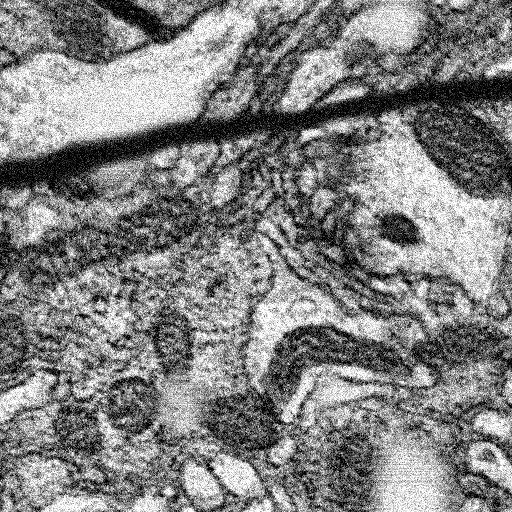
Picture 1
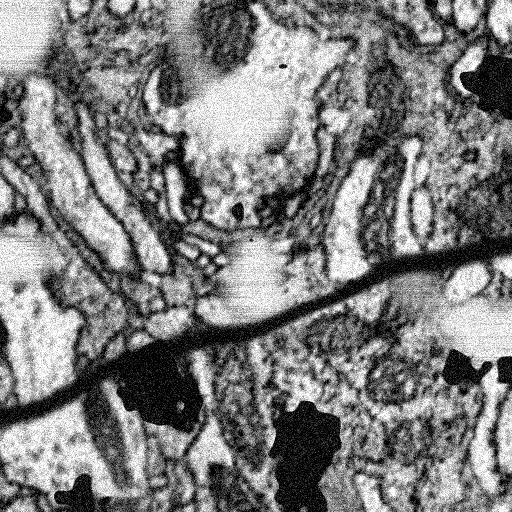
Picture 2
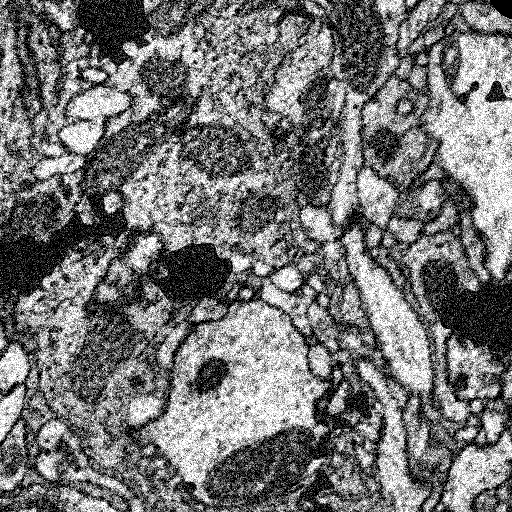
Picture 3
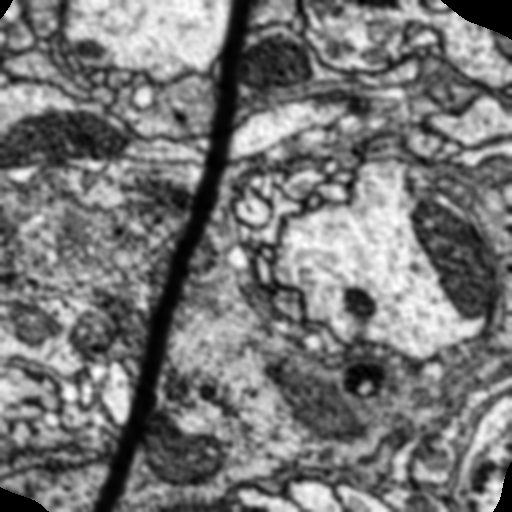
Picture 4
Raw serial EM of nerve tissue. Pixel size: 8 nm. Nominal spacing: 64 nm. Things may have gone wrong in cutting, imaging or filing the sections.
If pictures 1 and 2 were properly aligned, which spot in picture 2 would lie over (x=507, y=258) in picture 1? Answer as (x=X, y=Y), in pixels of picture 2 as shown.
(x=314, y=19)

